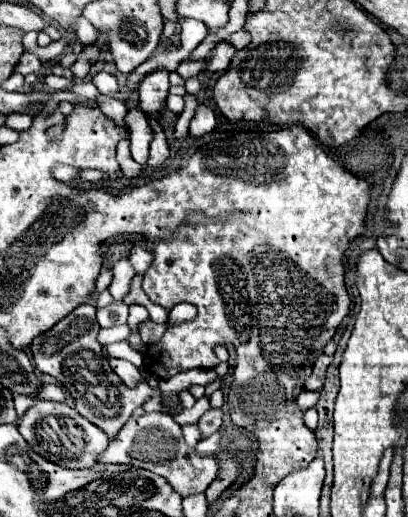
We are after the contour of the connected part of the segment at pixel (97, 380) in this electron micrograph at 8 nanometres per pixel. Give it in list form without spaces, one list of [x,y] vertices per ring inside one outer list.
[[[83,304],[75,308],[69,316],[57,322],[51,330],[37,336],[31,342],[31,352],[35,360],[35,368],[39,372],[55,376],[73,396],[75,410],[87,418],[91,424],[101,428],[109,440],[115,440],[117,432],[127,424],[133,410],[145,404],[153,390],[147,384],[147,374],[143,372],[143,380],[135,388],[127,388],[119,376],[109,368],[109,362],[103,354],[103,346],[97,342],[99,322],[95,318],[95,306]]]

